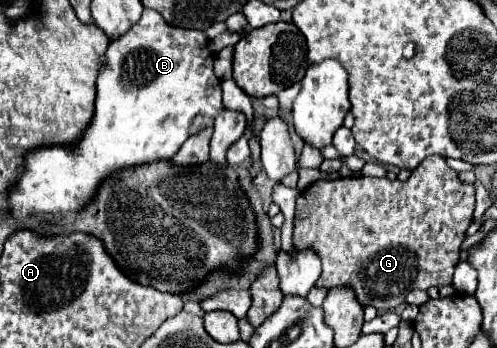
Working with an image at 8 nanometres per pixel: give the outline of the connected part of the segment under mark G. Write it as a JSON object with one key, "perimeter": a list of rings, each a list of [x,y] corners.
{"perimeter":[[[428,157],[424,159],[410,175],[408,181],[390,181],[386,177],[382,177],[380,181],[376,177],[344,177],[344,179],[336,179],[336,181],[316,181],[312,183],[306,191],[300,193],[298,201],[296,201],[296,219],[294,219],[294,245],[298,249],[304,249],[304,247],[314,247],[318,253],[320,253],[320,259],[322,259],[322,275],[320,279],[316,281],[318,287],[336,287],[336,285],[350,285],[356,295],[358,295],[358,301],[362,305],[372,305],[376,309],[396,309],[398,305],[404,303],[406,295],[414,289],[428,289],[428,287],[434,287],[434,285],[450,285],[452,281],[452,273],[454,273],[454,267],[460,259],[460,245],[464,241],[464,233],[468,229],[468,225],[472,223],[472,211],[474,211],[474,187],[472,185],[464,185],[458,181],[458,173],[452,171],[444,157]]]}

